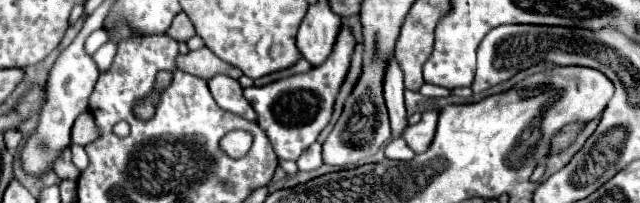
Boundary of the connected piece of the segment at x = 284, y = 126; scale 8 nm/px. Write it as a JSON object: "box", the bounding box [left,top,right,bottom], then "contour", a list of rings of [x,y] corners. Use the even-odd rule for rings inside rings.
{"box":[244,26,354,160],"contour":[[[344,26],[340,30],[340,38],[328,56],[328,60],[316,68],[312,68],[306,74],[296,74],[284,80],[276,80],[266,86],[252,86],[244,90],[244,96],[254,106],[258,114],[258,126],[266,132],[270,138],[270,144],[274,146],[274,152],[280,160],[298,160],[298,156],[316,140],[316,136],[322,132],[322,128],[330,122],[332,106],[336,100],[336,94],[346,78],[350,56],[354,50],[354,36]]]}

